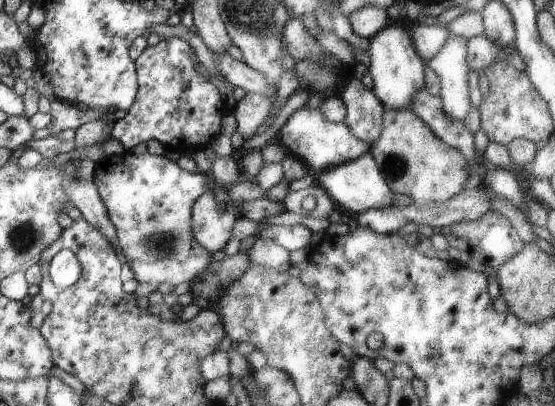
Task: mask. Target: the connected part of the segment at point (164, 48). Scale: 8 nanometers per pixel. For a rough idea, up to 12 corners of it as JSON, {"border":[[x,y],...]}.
{"border":[[187,40],[138,56],[137,101],[112,137],[189,154],[232,113]]}

